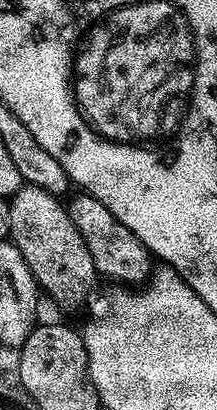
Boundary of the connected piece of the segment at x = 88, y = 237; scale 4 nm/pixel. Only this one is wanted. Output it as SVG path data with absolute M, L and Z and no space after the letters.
M78 193L74 200L69 200L68 210L72 217L72 225L80 229L80 237L88 245L92 253L92 261L96 265L99 276L114 279L131 287L138 287L145 284L151 274L152 256L150 250L124 225L124 221L116 221L112 213L100 201L85 193Z

